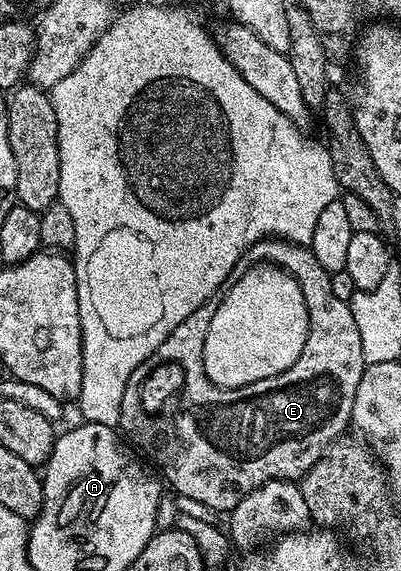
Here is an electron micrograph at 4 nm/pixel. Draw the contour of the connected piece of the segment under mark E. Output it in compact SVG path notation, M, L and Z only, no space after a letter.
M281 242L276 246L278 247L277 256L281 259L277 259L280 267L285 269L286 272L297 280L299 289L303 292L303 299L306 302L307 314L309 315L307 340L303 345L302 353L299 354L299 358L296 359L293 366L288 367L287 370L283 370L282 373L275 374L274 377L269 377L263 381L255 381L254 384L244 385L242 388L220 388L212 384L207 378L205 367L203 366L205 331L207 330L207 326L211 326L211 318L217 309L217 304L210 302L200 304L194 312L187 314L187 318L183 318L183 322L179 322L179 326L175 326L175 330L171 330L168 338L143 363L135 366L135 370L131 374L131 378L127 378L127 386L123 390L120 431L134 445L137 443L161 467L162 473L160 472L160 475L163 477L164 483L168 487L170 484L174 488L170 489L177 496L195 498L199 502L205 503L206 506L211 506L218 514L228 513L247 494L251 494L251 490L263 486L263 482L271 482L272 480L300 481L301 477L307 474L307 470L311 470L311 466L315 466L315 462L321 457L322 452L344 433L341 431L345 427L347 429L350 427L353 419L353 407L355 406L355 390L359 390L359 378L363 378L367 367L363 358L363 342L359 342L359 329L355 327L355 314L351 314L347 301L343 298L335 298L335 294L331 290L331 273L323 270L323 266L319 266L319 262L313 257L308 247L300 244L290 244L288 242Z

